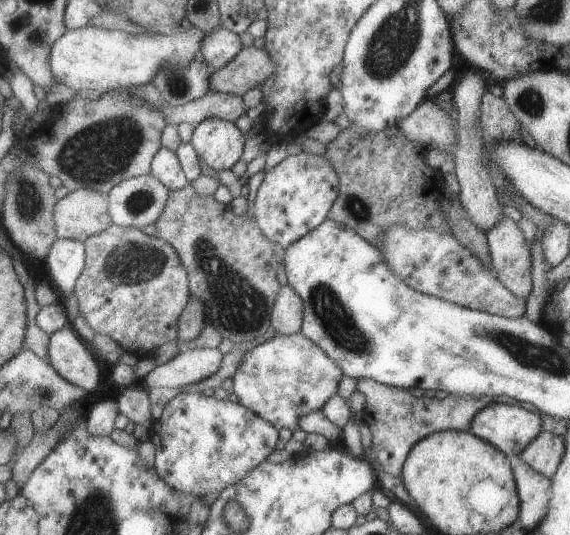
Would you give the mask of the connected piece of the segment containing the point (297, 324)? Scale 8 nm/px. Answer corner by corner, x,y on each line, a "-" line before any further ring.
290,285
280,286
269,314
269,323
278,335
301,332
302,301

